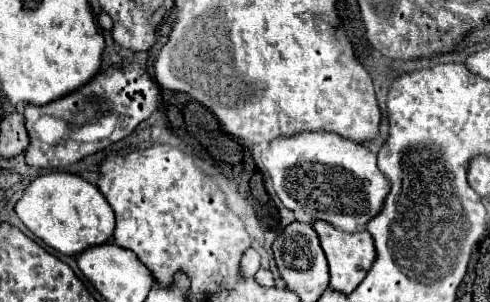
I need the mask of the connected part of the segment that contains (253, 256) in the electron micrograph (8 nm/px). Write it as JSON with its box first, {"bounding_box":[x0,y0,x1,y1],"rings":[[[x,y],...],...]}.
{"bounding_box":[240,248,260,278],"rings":[[[248,248],[240,260],[240,274],[242,278],[250,278],[260,268],[260,254],[254,248]]]}

